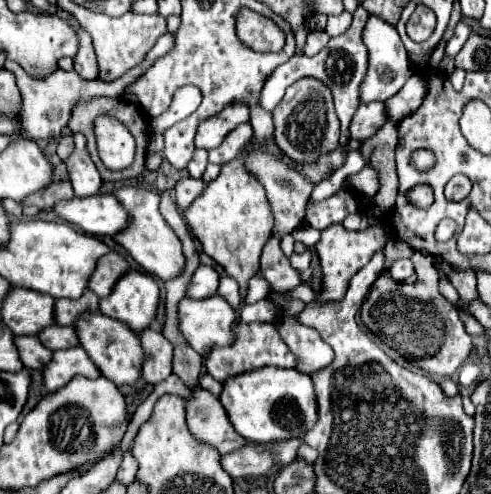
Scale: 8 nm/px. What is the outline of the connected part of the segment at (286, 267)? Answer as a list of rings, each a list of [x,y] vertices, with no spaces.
[[[271,237],[263,248],[261,272],[275,292],[285,292],[301,284],[299,272],[291,268],[289,258],[280,247],[280,240],[275,237]]]

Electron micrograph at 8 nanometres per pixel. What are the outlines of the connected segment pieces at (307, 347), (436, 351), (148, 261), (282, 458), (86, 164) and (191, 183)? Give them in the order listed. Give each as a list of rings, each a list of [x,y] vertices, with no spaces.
[[[297,316],[281,318],[277,324],[279,334],[285,338],[287,346],[299,358],[299,370],[307,374],[315,374],[327,368],[333,362],[333,350],[325,344],[315,328],[309,328],[299,322]]]
[[[391,238],[391,242],[385,244],[385,250],[383,250],[385,270],[371,284],[369,296],[365,298],[361,306],[361,322],[381,342],[397,350],[403,358],[417,364],[425,372],[437,374],[437,376],[455,376],[457,368],[469,356],[473,348],[471,336],[465,332],[465,326],[457,316],[457,308],[451,306],[445,300],[445,296],[439,292],[439,284],[433,284],[431,288],[431,286],[421,286],[421,284],[395,282],[387,274],[387,266],[391,262],[413,254],[413,250],[407,244],[395,242],[395,240],[397,238]]]
[[[121,186],[112,195],[129,212],[129,226],[123,228],[121,232],[117,232],[113,236],[113,240],[119,246],[123,246],[145,272],[155,274],[161,280],[169,280],[169,278],[177,276],[185,266],[185,258],[181,252],[179,238],[175,236],[175,232],[167,226],[167,222],[159,214],[159,194],[153,190],[139,188],[139,186]]]
[[[289,440],[289,442],[283,442],[283,446],[279,446],[279,452],[277,452],[277,458],[279,458],[279,464],[291,464],[295,460],[295,452],[297,448],[303,444],[303,440]]]
[[[79,132],[73,134],[75,152],[71,154],[71,158],[65,162],[69,176],[71,176],[71,184],[75,190],[75,196],[89,197],[99,195],[103,182],[99,178],[99,172],[95,168],[95,164],[91,162],[87,150],[85,150],[85,136]]]
[[[183,178],[175,184],[175,202],[179,208],[189,208],[191,202],[201,194],[203,190],[203,180],[193,180],[193,178]]]

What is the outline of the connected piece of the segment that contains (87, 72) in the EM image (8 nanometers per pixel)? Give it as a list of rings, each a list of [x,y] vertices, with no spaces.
[[[69,16],[69,26],[77,32],[79,36],[79,50],[73,58],[73,64],[75,64],[75,72],[81,76],[81,78],[87,78],[87,80],[95,80],[97,74],[99,74],[99,68],[97,68],[97,62],[95,62],[95,52],[93,52],[93,46],[91,46],[91,36],[79,26],[79,22]]]

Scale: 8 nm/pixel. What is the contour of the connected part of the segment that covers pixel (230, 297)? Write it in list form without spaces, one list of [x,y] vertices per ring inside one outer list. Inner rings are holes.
[[[223,274],[223,276],[219,278],[217,294],[219,294],[219,296],[223,296],[231,306],[239,306],[239,302],[241,302],[239,286],[237,286],[237,282],[235,282],[231,276],[227,276],[227,274]]]

